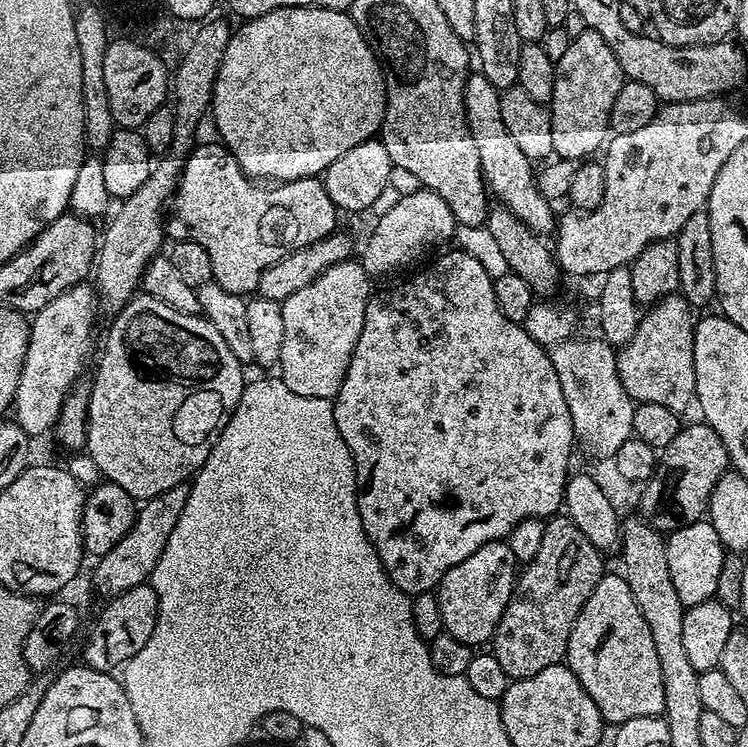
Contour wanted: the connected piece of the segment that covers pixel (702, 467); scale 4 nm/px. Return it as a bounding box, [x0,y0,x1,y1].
[638,422,729,534]

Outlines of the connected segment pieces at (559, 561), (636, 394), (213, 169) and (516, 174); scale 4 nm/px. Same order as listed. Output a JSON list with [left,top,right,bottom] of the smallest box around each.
[[490,515,606,680],[616,294,696,414],[166,143,338,297],[464,75,558,238]]

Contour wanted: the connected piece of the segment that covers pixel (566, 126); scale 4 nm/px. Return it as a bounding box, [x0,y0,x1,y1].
[550,30,626,162]

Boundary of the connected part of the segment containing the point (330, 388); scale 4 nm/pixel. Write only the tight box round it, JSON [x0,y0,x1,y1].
[278,258,374,400]

